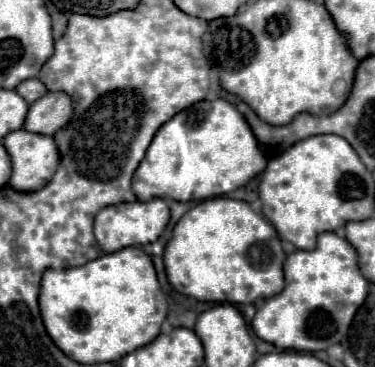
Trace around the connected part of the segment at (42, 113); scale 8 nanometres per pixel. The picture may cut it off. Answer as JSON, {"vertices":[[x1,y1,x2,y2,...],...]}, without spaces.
{"vertices":[[47,93,37,103,29,105,29,113,25,119,25,131,55,135,63,129,73,115,71,99,65,93]]}

